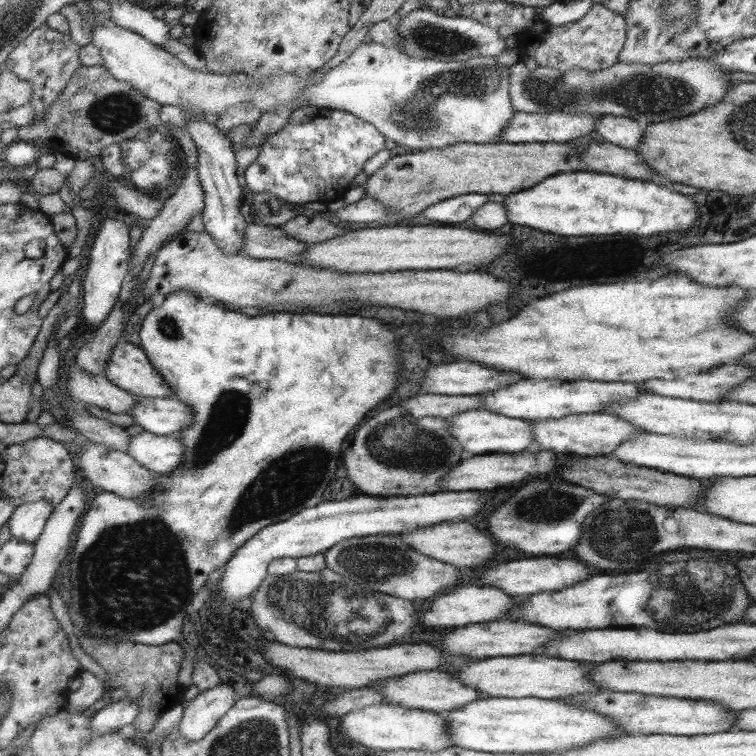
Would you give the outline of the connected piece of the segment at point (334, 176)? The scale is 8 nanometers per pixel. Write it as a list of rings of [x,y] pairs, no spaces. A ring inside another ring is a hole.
[[[307,105],[297,107],[289,113],[287,123],[269,135],[263,145],[259,145],[257,157],[245,168],[247,189],[251,193],[271,193],[283,201],[283,204],[303,206],[304,203],[328,204],[337,201],[353,187],[351,183],[362,171],[363,164],[383,149],[385,139],[372,123],[365,122],[348,111],[315,109]]]

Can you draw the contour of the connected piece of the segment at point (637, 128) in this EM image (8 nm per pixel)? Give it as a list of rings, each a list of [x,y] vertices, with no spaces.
[[[601,115],[596,122],[595,132],[605,140],[624,149],[633,149],[637,146],[639,134],[645,134],[643,124],[635,119]]]

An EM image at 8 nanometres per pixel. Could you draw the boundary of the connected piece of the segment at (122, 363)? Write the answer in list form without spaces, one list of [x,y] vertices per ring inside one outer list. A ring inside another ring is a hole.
[[[120,338],[113,351],[109,353],[105,361],[105,378],[115,383],[121,390],[128,391],[135,397],[157,398],[171,397],[171,388],[165,382],[163,376],[149,362],[143,348]]]

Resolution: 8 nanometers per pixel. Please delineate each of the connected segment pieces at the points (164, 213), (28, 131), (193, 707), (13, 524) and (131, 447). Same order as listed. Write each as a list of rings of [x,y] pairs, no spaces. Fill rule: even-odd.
[[[187,167],[187,172],[185,172],[178,190],[162,204],[162,210],[158,216],[151,218],[142,226],[141,237],[133,248],[133,258],[129,260],[129,266],[139,266],[139,268],[142,268],[149,256],[156,254],[162,248],[165,240],[183,231],[186,224],[193,217],[200,215],[204,208],[203,196],[196,170]]]
[[[81,65],[69,78],[60,96],[45,110],[43,118],[17,128],[17,140],[47,146],[74,160],[95,157],[110,144],[131,140],[137,132],[159,123],[161,104],[149,99],[127,82],[115,80],[103,66]]]
[[[222,681],[220,686],[205,690],[189,701],[175,728],[179,735],[197,742],[217,725],[233,705],[233,692],[229,684]]]
[[[37,500],[37,502],[16,506],[7,519],[10,536],[21,542],[34,542],[39,538],[51,511],[51,504],[47,500]]]
[[[143,431],[126,444],[126,453],[153,474],[168,474],[184,460],[185,444],[177,436],[161,436]]]

